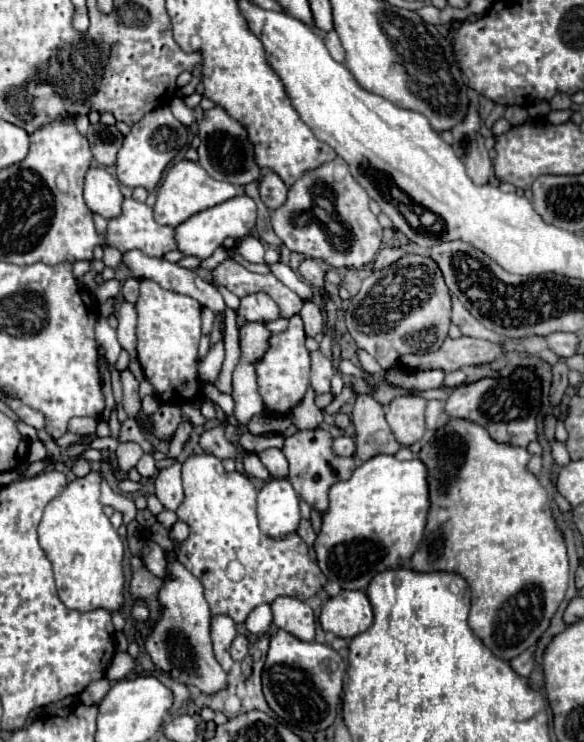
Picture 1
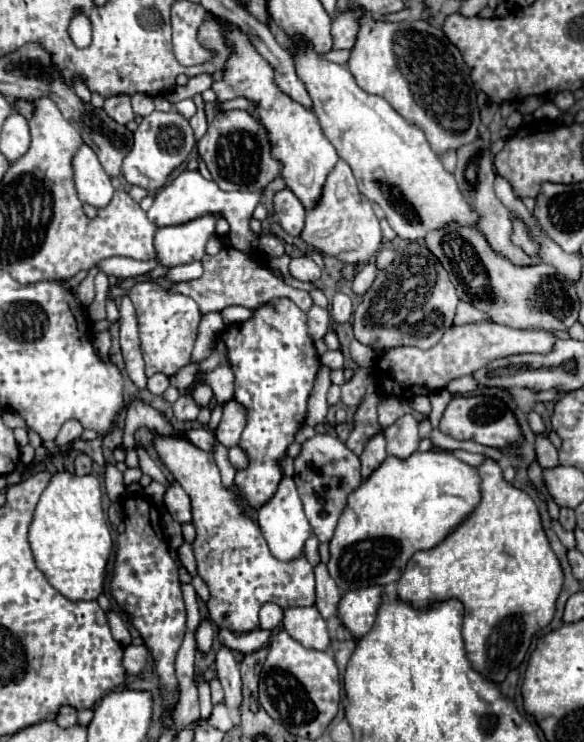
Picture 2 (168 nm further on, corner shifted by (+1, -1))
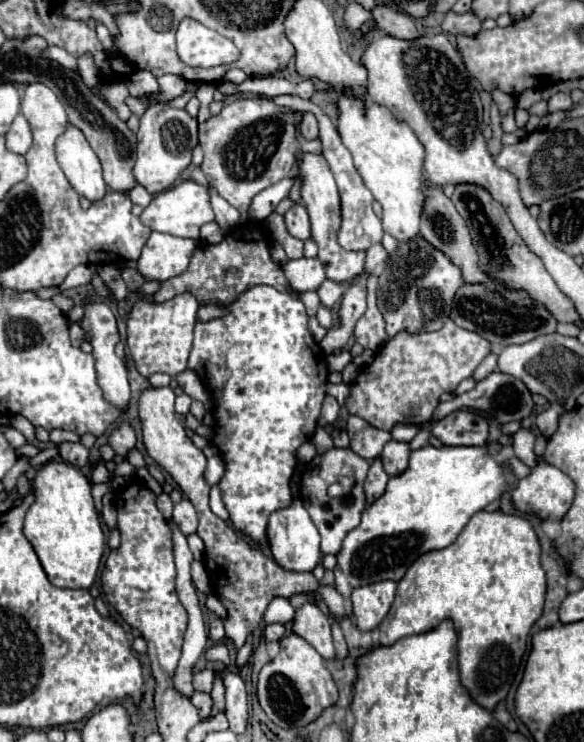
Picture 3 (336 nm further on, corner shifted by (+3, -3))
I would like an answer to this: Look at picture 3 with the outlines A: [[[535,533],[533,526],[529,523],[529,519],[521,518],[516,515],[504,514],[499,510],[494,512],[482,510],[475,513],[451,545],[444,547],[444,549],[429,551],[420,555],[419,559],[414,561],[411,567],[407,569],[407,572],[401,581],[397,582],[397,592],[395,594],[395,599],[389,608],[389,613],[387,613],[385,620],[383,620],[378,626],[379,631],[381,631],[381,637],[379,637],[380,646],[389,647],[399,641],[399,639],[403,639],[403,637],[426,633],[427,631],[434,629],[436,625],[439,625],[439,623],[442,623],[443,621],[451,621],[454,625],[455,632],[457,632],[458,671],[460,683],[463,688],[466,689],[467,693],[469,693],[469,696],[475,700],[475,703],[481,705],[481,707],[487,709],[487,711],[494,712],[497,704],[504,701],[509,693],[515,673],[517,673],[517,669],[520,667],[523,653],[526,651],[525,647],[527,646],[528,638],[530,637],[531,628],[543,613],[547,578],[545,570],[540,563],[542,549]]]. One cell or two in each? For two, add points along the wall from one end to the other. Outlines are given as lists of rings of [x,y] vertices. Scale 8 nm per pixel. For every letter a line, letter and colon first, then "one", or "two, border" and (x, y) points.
A: one

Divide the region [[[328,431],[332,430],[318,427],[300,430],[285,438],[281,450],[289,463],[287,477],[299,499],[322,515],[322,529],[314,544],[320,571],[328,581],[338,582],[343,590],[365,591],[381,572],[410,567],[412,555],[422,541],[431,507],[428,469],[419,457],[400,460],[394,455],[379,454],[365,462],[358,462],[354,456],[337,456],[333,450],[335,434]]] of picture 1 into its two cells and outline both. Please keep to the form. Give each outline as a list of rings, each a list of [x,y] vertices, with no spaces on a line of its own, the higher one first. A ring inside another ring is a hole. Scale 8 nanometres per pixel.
[[[318,427],[309,430],[300,430],[296,434],[285,438],[282,453],[289,463],[288,480],[292,484],[296,495],[301,501],[306,502],[325,515],[329,508],[329,491],[334,484],[350,479],[358,465],[354,456],[337,456],[333,450],[334,433],[328,427]]]
[[[379,454],[365,462],[358,462],[350,479],[334,484],[329,491],[329,508],[322,515],[320,532],[314,544],[317,565],[327,580],[338,582],[343,590],[363,590],[381,572],[408,568],[424,535],[431,507],[428,469],[426,464],[413,457],[400,460],[394,455]]]

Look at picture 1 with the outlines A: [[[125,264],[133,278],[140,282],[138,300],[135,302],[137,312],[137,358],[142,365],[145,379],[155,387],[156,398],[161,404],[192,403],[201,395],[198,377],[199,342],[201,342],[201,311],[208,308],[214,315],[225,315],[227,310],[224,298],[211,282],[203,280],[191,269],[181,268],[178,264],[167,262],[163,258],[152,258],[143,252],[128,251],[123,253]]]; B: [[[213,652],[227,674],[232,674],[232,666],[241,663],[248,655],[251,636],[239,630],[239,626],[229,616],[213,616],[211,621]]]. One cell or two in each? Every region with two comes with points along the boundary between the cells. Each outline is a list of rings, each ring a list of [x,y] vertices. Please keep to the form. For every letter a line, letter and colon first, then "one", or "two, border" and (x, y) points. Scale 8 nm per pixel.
A: two, border (139, 281), (142, 278), (153, 279), (165, 288), (190, 295), (203, 306)
B: two, border (240, 631), (233, 638), (228, 649), (230, 657), (236, 664)

